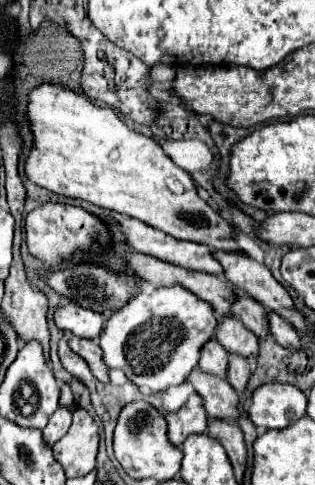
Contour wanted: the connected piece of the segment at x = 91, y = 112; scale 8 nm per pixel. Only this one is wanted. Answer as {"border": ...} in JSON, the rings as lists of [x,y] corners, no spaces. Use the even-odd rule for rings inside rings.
{"border":[[[42,83],[28,91],[26,117],[32,131],[32,149],[26,157],[24,173],[36,185],[70,199],[82,199],[96,207],[140,219],[142,223],[160,229],[174,239],[194,239],[194,243],[208,245],[210,249],[240,251],[230,239],[234,227],[222,219],[204,199],[200,199],[190,173],[174,165],[174,161],[152,137],[128,129],[126,123],[110,107],[100,107],[86,95],[76,93],[64,85]]]}

